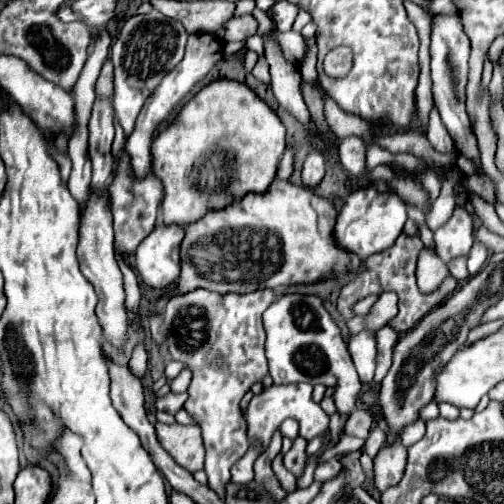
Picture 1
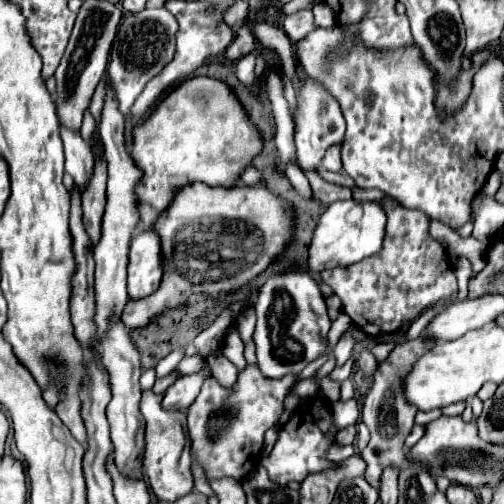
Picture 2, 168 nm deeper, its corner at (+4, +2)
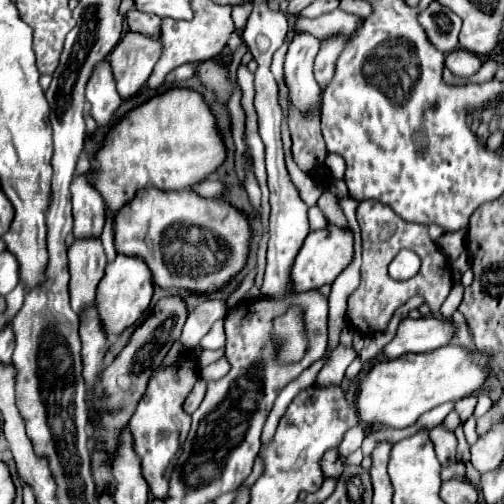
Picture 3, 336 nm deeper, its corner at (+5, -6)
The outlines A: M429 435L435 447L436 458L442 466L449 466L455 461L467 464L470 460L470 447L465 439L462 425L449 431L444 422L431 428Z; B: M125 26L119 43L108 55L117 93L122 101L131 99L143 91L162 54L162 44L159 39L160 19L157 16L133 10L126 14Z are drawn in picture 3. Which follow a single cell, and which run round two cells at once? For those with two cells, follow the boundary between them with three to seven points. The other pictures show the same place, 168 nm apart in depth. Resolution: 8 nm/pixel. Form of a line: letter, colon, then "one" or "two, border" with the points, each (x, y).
A: two, border (454, 431), (457, 441), (456, 460)
B: two, border (126, 29), (148, 37), (158, 38)

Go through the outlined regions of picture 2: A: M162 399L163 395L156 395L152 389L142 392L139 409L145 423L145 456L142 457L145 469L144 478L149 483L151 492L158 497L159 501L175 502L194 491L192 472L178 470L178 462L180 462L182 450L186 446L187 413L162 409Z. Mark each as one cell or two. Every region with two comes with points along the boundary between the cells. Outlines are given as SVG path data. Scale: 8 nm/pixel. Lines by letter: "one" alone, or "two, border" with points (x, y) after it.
A: one

